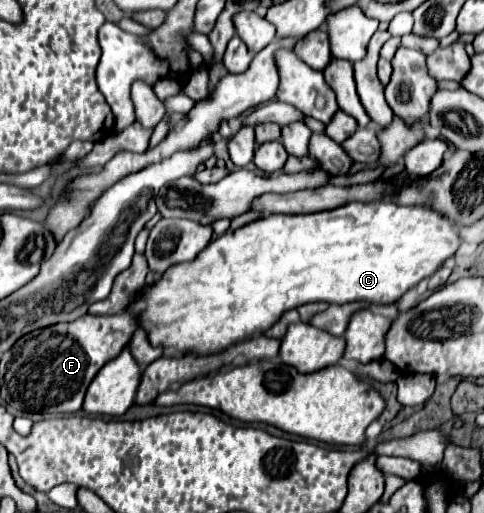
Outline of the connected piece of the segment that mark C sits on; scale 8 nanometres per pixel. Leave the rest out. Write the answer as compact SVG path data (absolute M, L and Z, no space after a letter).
M374 200L374 202L348 202L340 208L334 210L324 210L324 212L314 212L314 214L270 214L268 218L258 218L238 230L234 230L232 234L226 232L222 236L218 236L216 240L212 240L208 244L208 248L204 248L204 252L200 252L200 256L196 256L196 260L192 262L184 262L184 264L176 264L172 266L152 288L148 288L140 300L142 302L142 312L140 312L140 326L144 330L148 330L148 338L150 344L154 346L164 346L164 348L174 348L178 354L186 354L186 352L200 352L200 354L212 354L218 350L228 348L230 344L236 344L248 336L254 334L262 334L264 330L268 330L286 310L298 308L302 304L308 302L328 302L328 304L350 304L350 302L370 302L370 304L394 304L398 302L408 290L412 290L414 286L418 286L420 280L430 278L442 264L444 260L448 260L450 256L454 256L458 252L462 244L460 238L460 226L456 226L454 220L448 220L446 216L442 216L440 212L436 212L430 206L400 206L394 202L386 202L386 200Z

